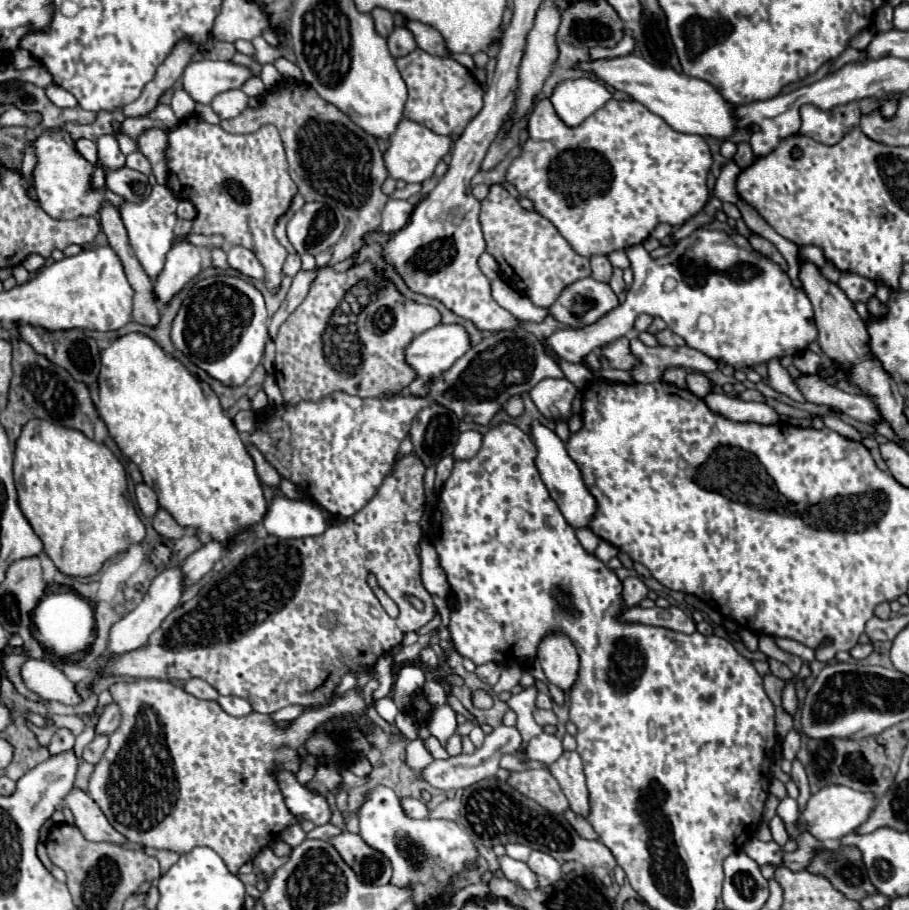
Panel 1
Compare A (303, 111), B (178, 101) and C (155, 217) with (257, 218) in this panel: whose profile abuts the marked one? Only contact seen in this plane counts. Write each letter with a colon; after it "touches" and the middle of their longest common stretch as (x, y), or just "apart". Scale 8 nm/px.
A: touches (281, 142)
B: touches (187, 117)
C: touches (172, 191)

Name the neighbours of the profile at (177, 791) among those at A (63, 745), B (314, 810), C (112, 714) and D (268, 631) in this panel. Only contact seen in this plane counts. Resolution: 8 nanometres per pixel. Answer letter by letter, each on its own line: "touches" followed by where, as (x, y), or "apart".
A: apart
B: touches (284, 798)
C: touches (119, 719)
D: touches (157, 679)

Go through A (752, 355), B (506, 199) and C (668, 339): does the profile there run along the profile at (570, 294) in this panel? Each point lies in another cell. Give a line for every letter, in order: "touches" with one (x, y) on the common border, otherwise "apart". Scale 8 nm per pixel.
A: touches (592, 323)
B: touches (564, 289)
C: apart

